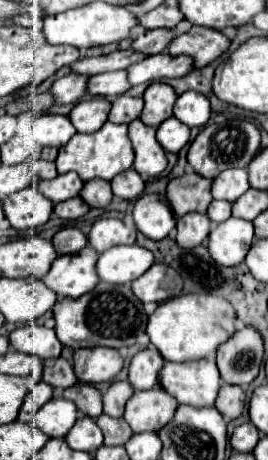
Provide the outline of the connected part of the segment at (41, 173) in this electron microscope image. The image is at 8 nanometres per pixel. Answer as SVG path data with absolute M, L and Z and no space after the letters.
M36 160L36 162L32 162L30 168L32 168L32 172L36 172L36 176L42 178L42 180L52 180L52 178L58 176L58 172L56 172L56 164L54 164L54 162Z

